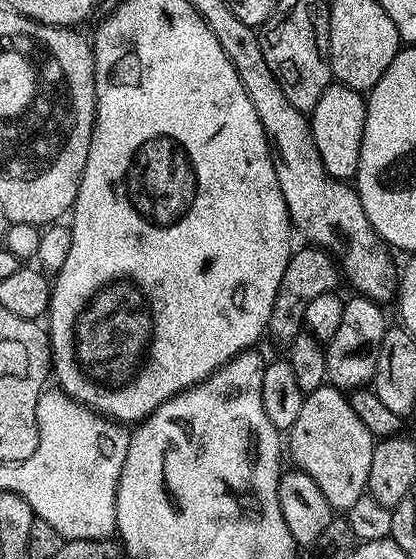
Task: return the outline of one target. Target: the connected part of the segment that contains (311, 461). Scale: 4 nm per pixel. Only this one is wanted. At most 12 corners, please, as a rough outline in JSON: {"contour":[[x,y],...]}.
{"contour":[[348,394],[305,396],[287,432],[296,470],[334,512],[367,493],[375,436]]}

